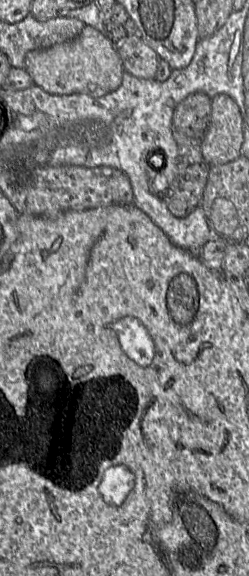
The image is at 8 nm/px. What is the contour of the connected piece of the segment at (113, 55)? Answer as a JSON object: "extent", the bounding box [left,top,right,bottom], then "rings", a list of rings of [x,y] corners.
{"extent":[24,25,125,97],"rings":[[[89,25],[72,40],[28,52],[24,69],[32,77],[34,85],[50,94],[87,94],[92,97],[117,90],[125,71],[116,45],[104,33]]]}

